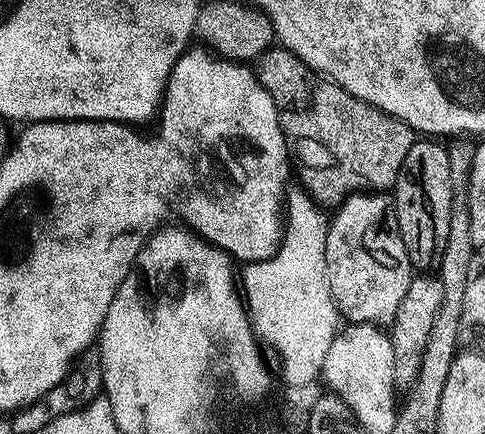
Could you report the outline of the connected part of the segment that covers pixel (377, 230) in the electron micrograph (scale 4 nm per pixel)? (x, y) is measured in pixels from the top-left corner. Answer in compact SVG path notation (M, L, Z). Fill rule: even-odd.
M361 193L340 204L328 225L326 273L336 309L349 324L392 324L412 284L414 268L398 229L391 194Z

